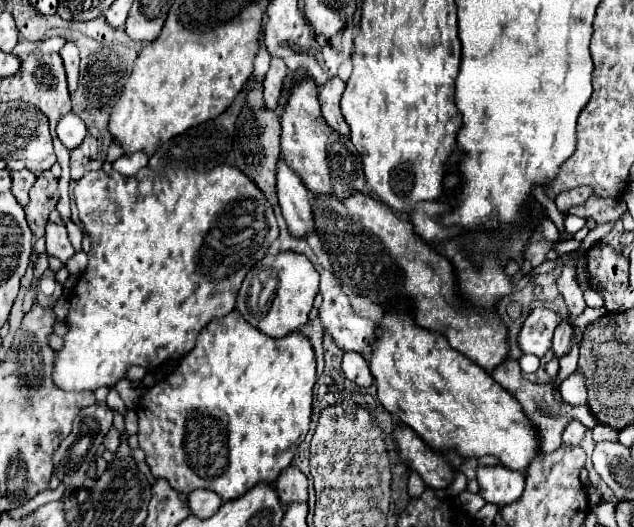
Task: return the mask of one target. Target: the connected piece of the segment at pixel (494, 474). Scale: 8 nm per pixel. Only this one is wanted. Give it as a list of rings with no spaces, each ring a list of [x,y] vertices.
[[[502,464],[478,466],[476,480],[480,486],[480,496],[500,508],[516,502],[524,492],[524,474]]]

